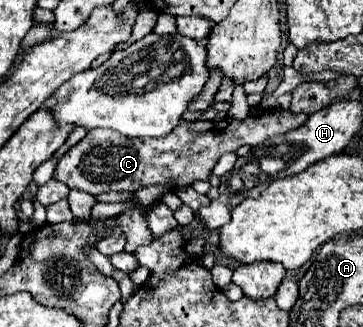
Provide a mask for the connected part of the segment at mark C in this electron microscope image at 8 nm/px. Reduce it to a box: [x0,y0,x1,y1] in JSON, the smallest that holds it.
[53,111,307,195]

